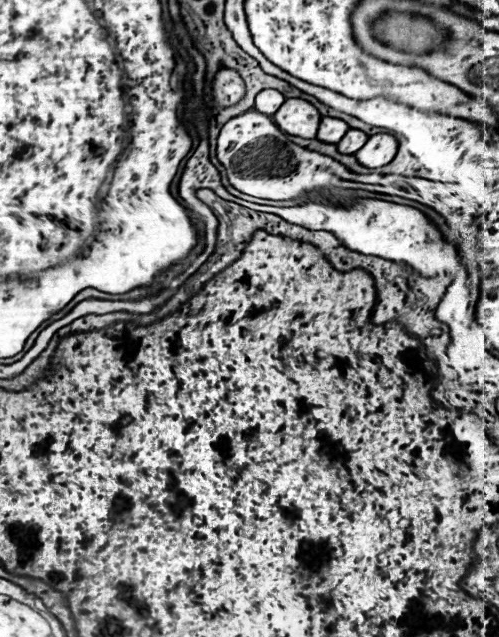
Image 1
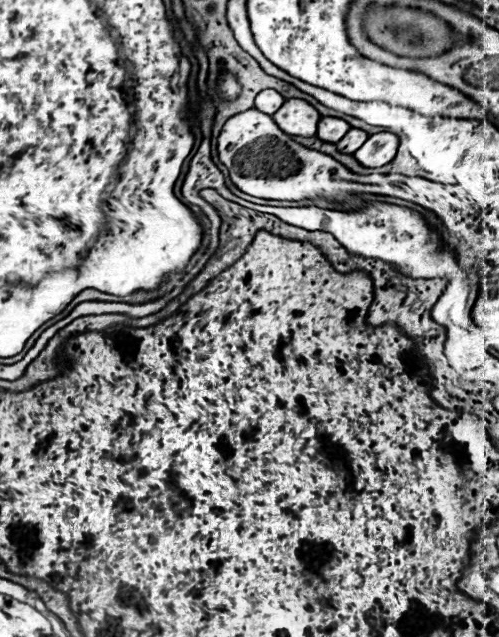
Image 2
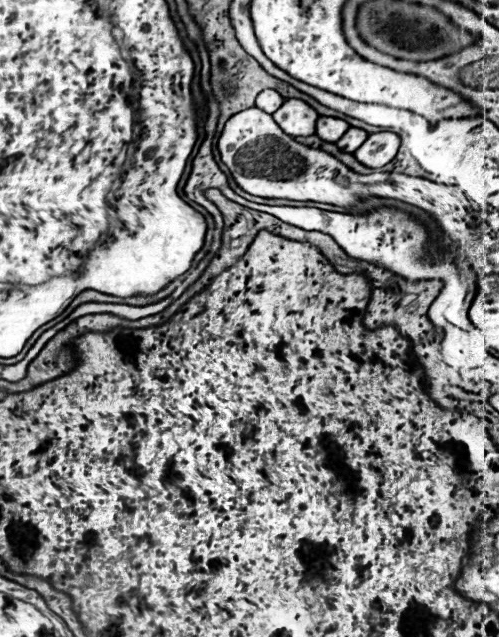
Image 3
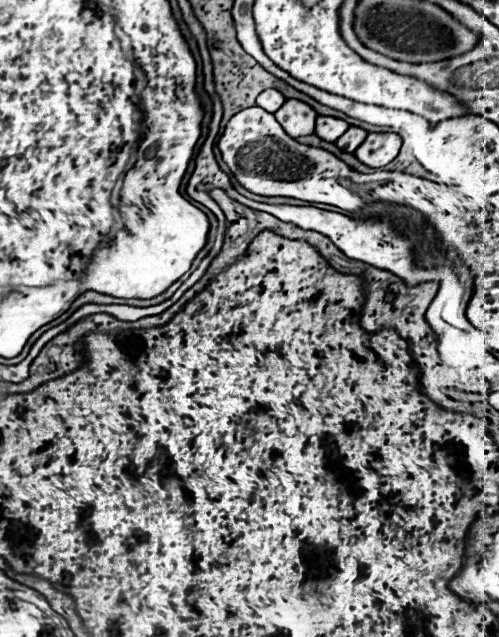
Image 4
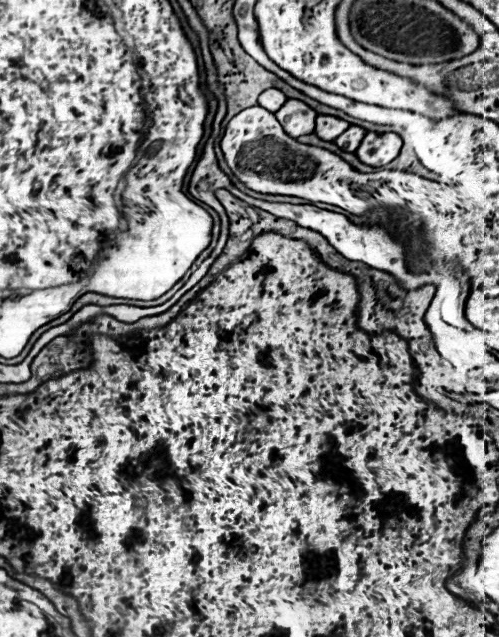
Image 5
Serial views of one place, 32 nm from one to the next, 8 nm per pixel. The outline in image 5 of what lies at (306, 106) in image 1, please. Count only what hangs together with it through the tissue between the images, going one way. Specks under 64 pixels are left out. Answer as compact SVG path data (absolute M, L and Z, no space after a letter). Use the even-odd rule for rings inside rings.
M288 100L276 112L278 122L284 126L286 134L292 136L292 138L298 138L298 136L304 136L304 134L312 134L316 116L318 114L308 104L304 104L302 100Z

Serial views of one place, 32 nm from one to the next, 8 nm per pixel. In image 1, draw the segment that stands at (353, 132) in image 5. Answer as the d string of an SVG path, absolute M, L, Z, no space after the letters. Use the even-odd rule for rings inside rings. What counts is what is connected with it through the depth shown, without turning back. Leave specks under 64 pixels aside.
M352 128L352 130L346 132L346 136L338 142L338 150L340 150L342 154L354 154L354 152L358 152L358 150L366 144L366 140L368 140L368 134L364 134L362 130Z

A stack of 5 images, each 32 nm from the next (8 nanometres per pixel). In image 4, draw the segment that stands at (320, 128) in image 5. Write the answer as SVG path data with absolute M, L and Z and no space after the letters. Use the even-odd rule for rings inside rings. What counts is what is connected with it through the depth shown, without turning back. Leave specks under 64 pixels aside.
M318 116L318 120L316 120L316 136L320 136L326 142L336 142L348 128L350 128L350 124L340 118Z

